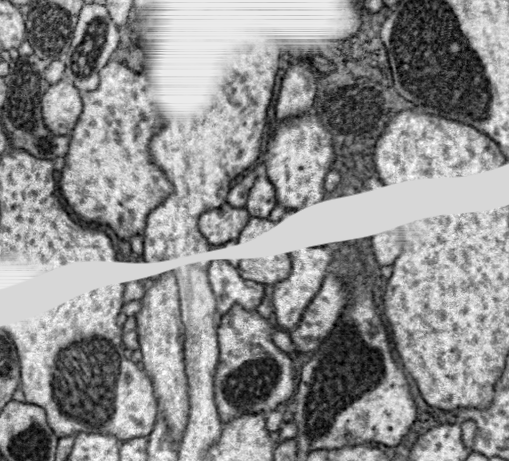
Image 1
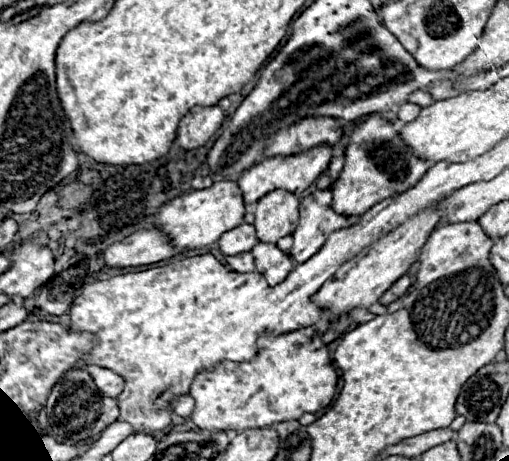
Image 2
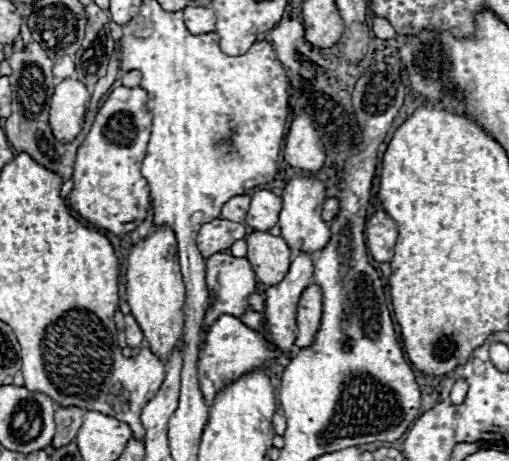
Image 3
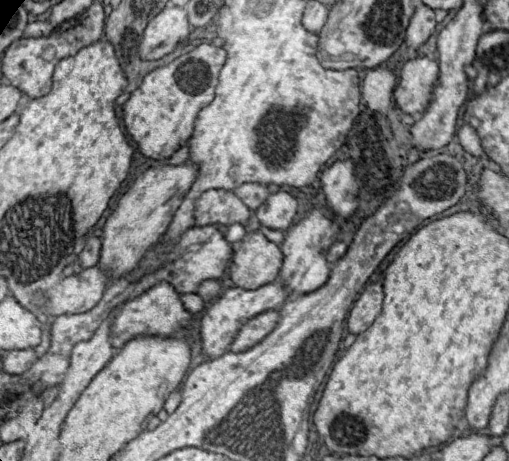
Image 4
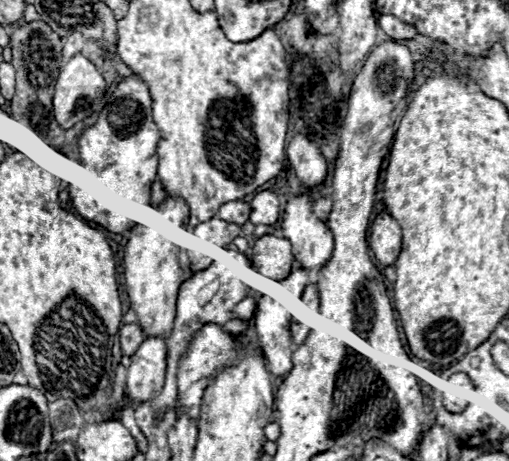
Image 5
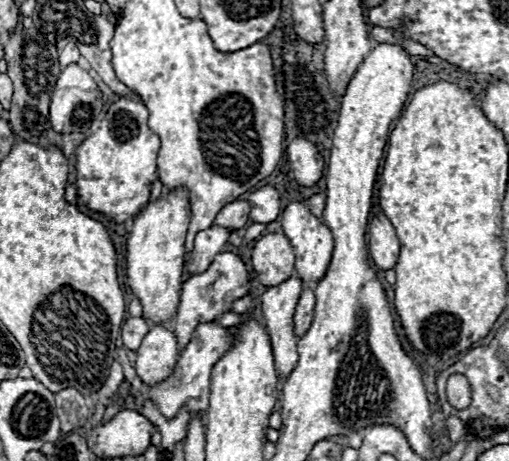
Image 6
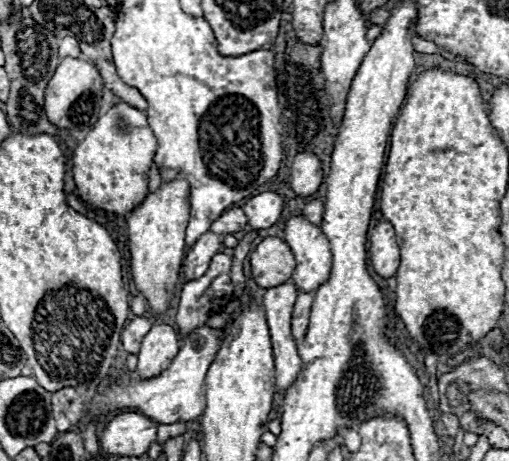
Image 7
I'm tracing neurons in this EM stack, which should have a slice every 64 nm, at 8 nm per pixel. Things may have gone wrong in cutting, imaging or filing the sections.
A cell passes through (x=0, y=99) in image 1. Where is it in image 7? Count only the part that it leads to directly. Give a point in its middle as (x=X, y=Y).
(x=2, y=82)

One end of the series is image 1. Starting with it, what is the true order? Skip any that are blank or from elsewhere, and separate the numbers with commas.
1, 2, 3, 4, 5, 6, 7

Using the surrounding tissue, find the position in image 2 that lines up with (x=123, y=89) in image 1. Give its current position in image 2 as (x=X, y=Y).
(x=211, y=402)

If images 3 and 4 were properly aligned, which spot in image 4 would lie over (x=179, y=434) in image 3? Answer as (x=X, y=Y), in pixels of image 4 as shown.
(x=77, y=362)

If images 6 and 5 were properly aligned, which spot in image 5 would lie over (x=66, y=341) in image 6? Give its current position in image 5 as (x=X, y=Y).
(x=65, y=347)

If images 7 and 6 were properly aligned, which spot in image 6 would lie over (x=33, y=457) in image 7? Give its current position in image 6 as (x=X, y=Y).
(x=36, y=458)

